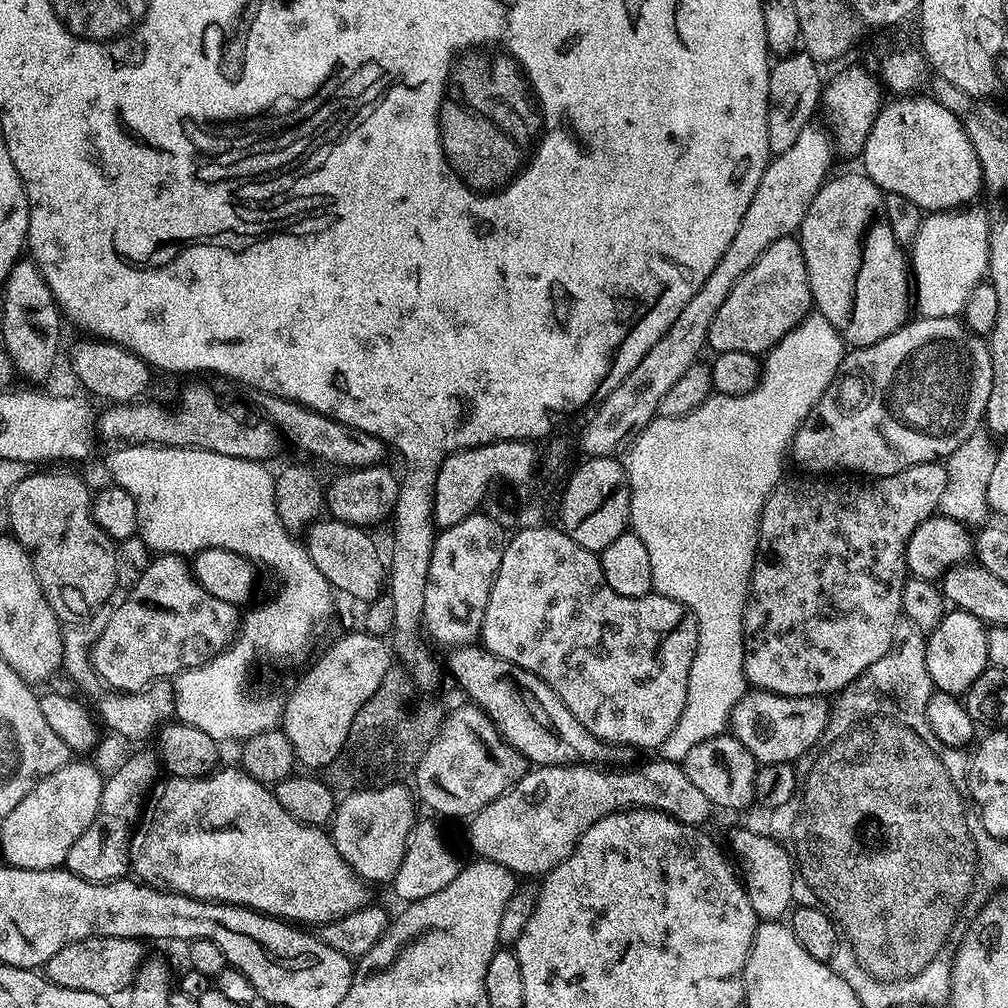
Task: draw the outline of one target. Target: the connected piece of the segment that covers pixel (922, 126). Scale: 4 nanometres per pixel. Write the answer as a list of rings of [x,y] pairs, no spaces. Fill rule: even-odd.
[[[904,94],[893,104],[885,103],[876,115],[874,126],[866,138],[866,146],[862,153],[862,171],[880,187],[881,192],[902,194],[902,198],[910,198],[925,213],[939,214],[949,210],[960,210],[982,192],[982,177],[978,154],[974,154],[974,146],[968,137],[965,121],[959,120],[950,109],[928,96],[912,96]]]

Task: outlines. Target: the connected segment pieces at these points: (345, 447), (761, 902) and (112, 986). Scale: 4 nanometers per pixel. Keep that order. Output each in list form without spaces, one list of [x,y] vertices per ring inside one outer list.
[[[265,395],[263,400],[265,408],[263,408],[263,411],[267,413],[272,422],[283,432],[283,435],[285,432],[294,443],[300,446],[302,451],[310,452],[312,455],[318,456],[330,464],[337,464],[337,469],[340,470],[375,468],[385,463],[384,452],[386,453],[386,445],[383,440],[379,440],[374,434],[366,434],[366,430],[358,430],[354,426],[346,426],[334,418],[323,416],[314,410],[304,408],[300,404],[295,404],[292,400],[284,400],[281,396]]]
[[[736,828],[732,832],[732,852],[736,855],[735,863],[738,865],[739,875],[742,877],[742,883],[746,894],[750,898],[750,906],[754,906],[757,917],[764,922],[776,922],[781,918],[789,915],[790,909],[793,907],[794,901],[794,866],[790,854],[779,842],[773,840],[771,835],[765,834],[763,831],[751,832],[748,828]]]
[[[91,936],[62,946],[62,950],[58,950],[58,954],[48,960],[46,975],[51,984],[63,988],[116,998],[119,992],[127,993],[132,987],[142,958],[140,948],[142,944],[139,940],[127,940],[117,936]]]

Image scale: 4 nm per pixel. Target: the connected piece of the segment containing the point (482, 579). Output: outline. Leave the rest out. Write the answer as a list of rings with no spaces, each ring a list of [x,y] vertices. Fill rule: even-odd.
[[[473,514],[454,526],[443,529],[437,535],[430,558],[430,574],[426,578],[426,606],[424,607],[423,627],[440,644],[451,646],[468,646],[480,635],[480,627],[486,614],[486,602],[490,598],[490,590],[494,578],[498,574],[498,566],[502,562],[506,543],[505,525],[488,514]]]

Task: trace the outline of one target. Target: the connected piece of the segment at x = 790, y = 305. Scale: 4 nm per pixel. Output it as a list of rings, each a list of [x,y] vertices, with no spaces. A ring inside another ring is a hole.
[[[787,236],[771,244],[758,262],[738,278],[726,302],[722,302],[718,314],[714,314],[714,322],[710,322],[707,347],[713,348],[716,354],[748,352],[759,357],[771,352],[773,346],[798,327],[813,308],[802,246],[799,239]]]

